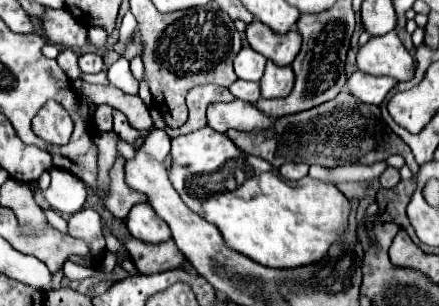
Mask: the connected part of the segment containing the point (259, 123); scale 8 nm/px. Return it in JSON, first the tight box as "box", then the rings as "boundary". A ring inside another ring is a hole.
{"box":[207,99,273,133],"boundary":[[[235,99],[231,103],[215,103],[207,109],[209,127],[225,133],[229,129],[241,129],[241,131],[253,131],[253,129],[267,129],[273,125],[273,119],[265,117],[259,109],[255,109],[251,103],[243,103],[241,99]]]}

